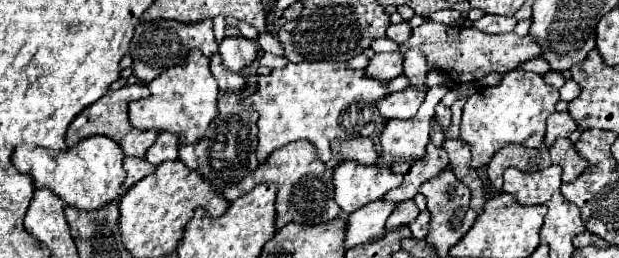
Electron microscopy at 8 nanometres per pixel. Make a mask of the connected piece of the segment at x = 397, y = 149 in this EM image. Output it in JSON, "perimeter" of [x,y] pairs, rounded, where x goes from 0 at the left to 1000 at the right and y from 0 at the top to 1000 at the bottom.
{"perimeter":[[[719,329],[693,337],[683,407],[664,461],[628,461],[616,516],[616,593],[609,616],[612,655],[632,655],[645,624],[680,624],[693,554],[693,469],[703,446],[703,407],[719,368]]]}

